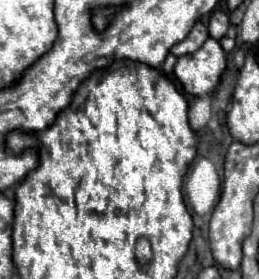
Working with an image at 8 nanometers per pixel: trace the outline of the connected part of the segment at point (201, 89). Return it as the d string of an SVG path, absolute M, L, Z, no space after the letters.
M209 37L195 53L179 57L175 75L183 89L193 95L209 95L225 69L225 51L219 41Z

